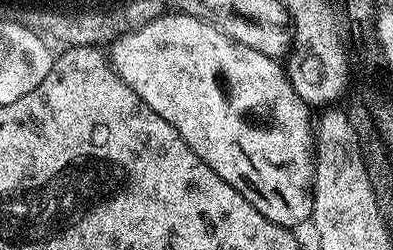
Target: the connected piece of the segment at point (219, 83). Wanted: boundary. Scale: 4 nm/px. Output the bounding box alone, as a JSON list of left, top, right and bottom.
[125,42,315,228]

